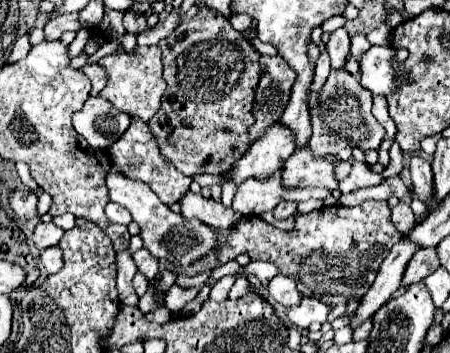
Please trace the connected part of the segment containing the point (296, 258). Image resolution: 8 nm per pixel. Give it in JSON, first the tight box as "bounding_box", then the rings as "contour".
{"bounding_box":[217,200,403,306],"contour":[[[365,200],[359,206],[347,208],[347,206],[325,206],[319,210],[313,210],[309,214],[295,214],[295,228],[293,230],[279,230],[273,224],[263,222],[257,216],[243,216],[249,222],[237,222],[231,230],[223,246],[217,250],[217,260],[219,266],[227,264],[229,260],[235,260],[239,254],[247,254],[251,260],[267,260],[273,262],[279,268],[279,274],[285,274],[295,280],[297,290],[303,296],[317,298],[329,306],[335,304],[347,304],[353,298],[361,298],[369,286],[375,280],[377,268],[389,254],[389,248],[401,240],[403,234],[395,230],[391,224],[391,210],[387,202],[375,202],[375,200]]]}

